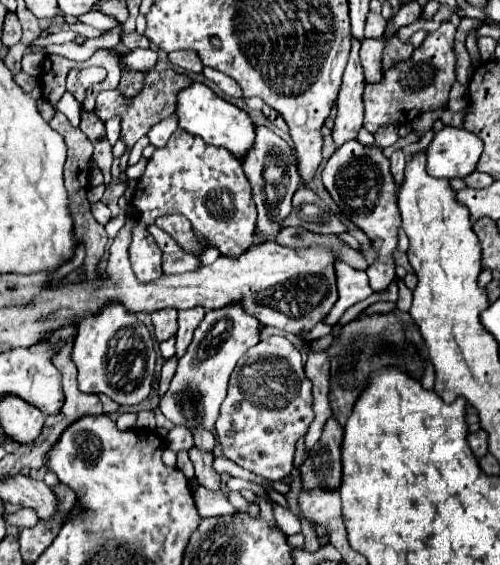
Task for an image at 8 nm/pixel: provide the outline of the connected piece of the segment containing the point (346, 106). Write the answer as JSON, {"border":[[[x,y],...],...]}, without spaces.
{"border":[[[352,38],[352,52],[348,66],[344,70],[342,78],[342,90],[338,94],[338,116],[332,128],[334,146],[340,148],[348,140],[356,140],[358,130],[362,128],[364,118],[364,104],[362,104],[362,92],[364,92],[364,76],[362,76],[362,64],[358,58],[360,44],[356,38]]]}

